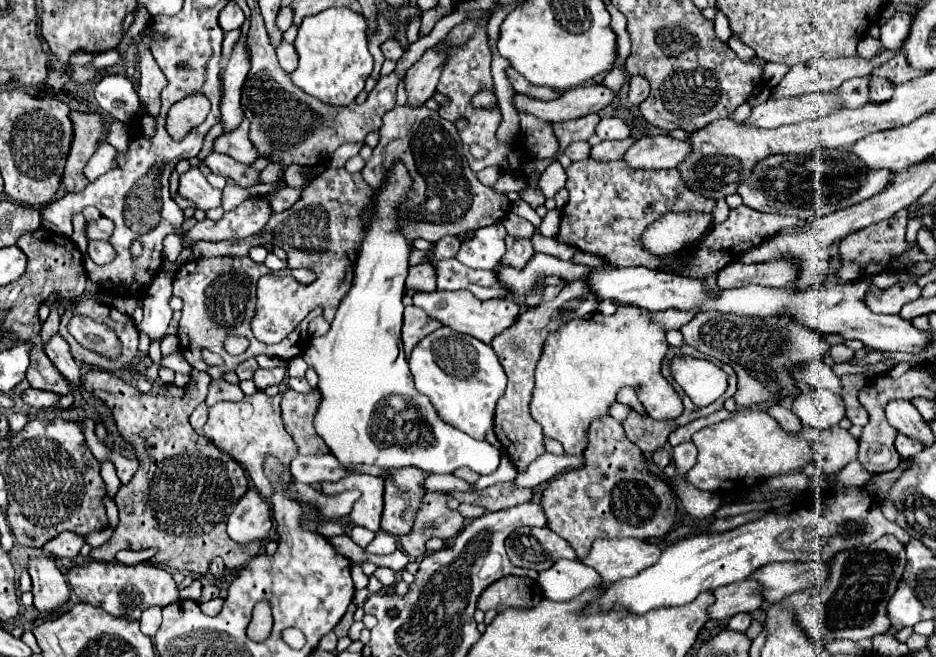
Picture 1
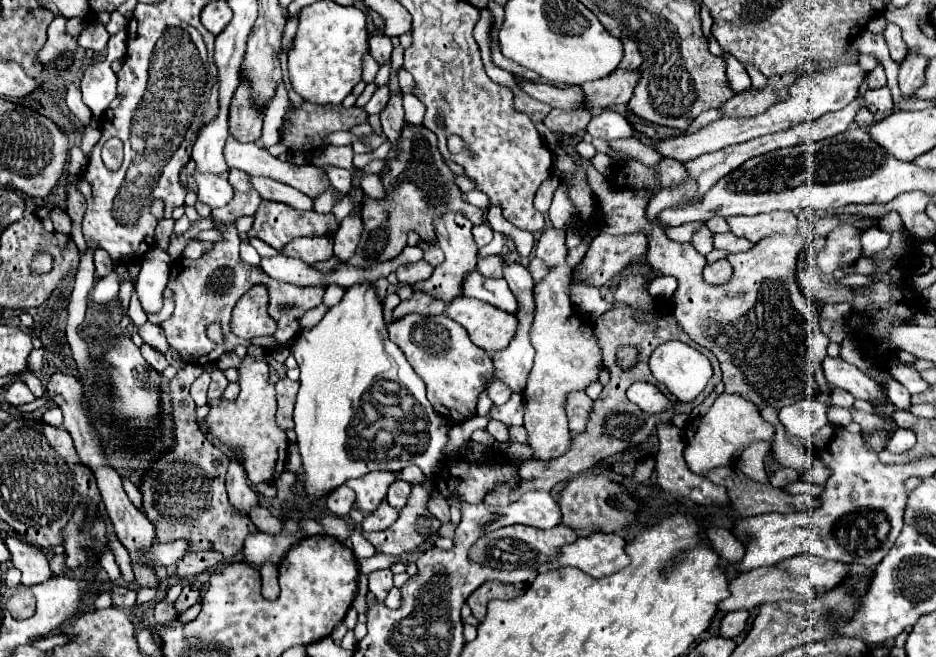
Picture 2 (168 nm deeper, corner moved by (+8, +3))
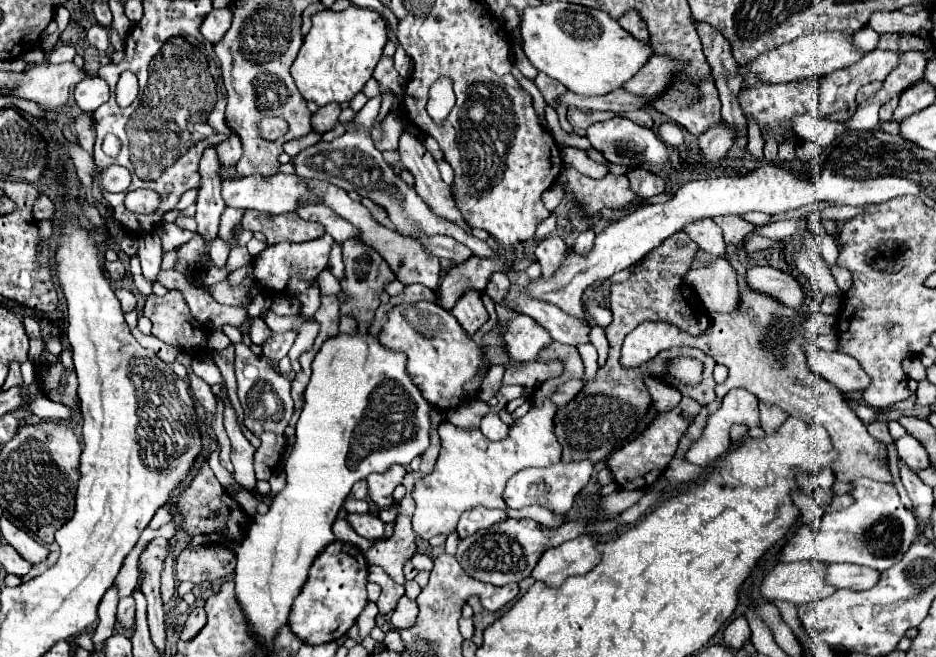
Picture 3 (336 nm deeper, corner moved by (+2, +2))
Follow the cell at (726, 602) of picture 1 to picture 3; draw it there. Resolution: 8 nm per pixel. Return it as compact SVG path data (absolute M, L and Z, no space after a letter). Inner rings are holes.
M796 561L780 563L762 581L762 595L770 601L782 599L794 605L808 605L836 591L836 587L826 583L826 567L820 561Z

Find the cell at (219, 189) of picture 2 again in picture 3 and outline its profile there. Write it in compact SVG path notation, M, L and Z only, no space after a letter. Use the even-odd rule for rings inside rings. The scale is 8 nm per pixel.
M276 173L270 177L264 175L250 175L244 177L240 181L224 181L222 183L222 197L226 201L228 207L236 207L236 209L258 209L264 213L272 213L272 215L280 215L280 213L294 213L300 207L306 205L320 205L322 199L308 189L308 183L298 177L298 175L284 175L284 173Z

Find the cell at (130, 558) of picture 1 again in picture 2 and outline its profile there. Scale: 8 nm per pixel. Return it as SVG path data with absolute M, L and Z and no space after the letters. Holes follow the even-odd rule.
M178 540L178 542L170 542L170 544L154 542L150 548L142 550L142 558L156 566L170 566L170 564L178 564L182 560L182 556L186 554L186 550L188 550L186 540Z

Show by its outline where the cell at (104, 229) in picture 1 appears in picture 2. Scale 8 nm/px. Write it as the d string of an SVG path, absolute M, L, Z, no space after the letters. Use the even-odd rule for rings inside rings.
M54 208L50 218L52 218L52 222L54 222L54 228L56 228L58 232L62 232L62 234L70 236L70 232L72 232L72 220L70 220L70 216L68 216L64 210L60 210L60 208Z

